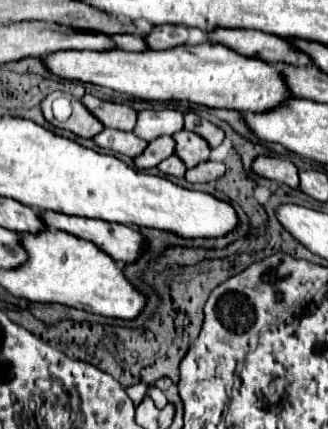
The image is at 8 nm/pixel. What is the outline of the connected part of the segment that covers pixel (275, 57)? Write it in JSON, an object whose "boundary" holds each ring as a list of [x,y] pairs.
{"boundary":[[[216,29],[212,35],[208,35],[210,41],[222,43],[246,57],[258,57],[268,63],[286,63],[294,67],[306,67],[312,65],[302,51],[294,51],[290,43],[282,37],[274,37],[262,31],[244,31],[244,29]]]}

